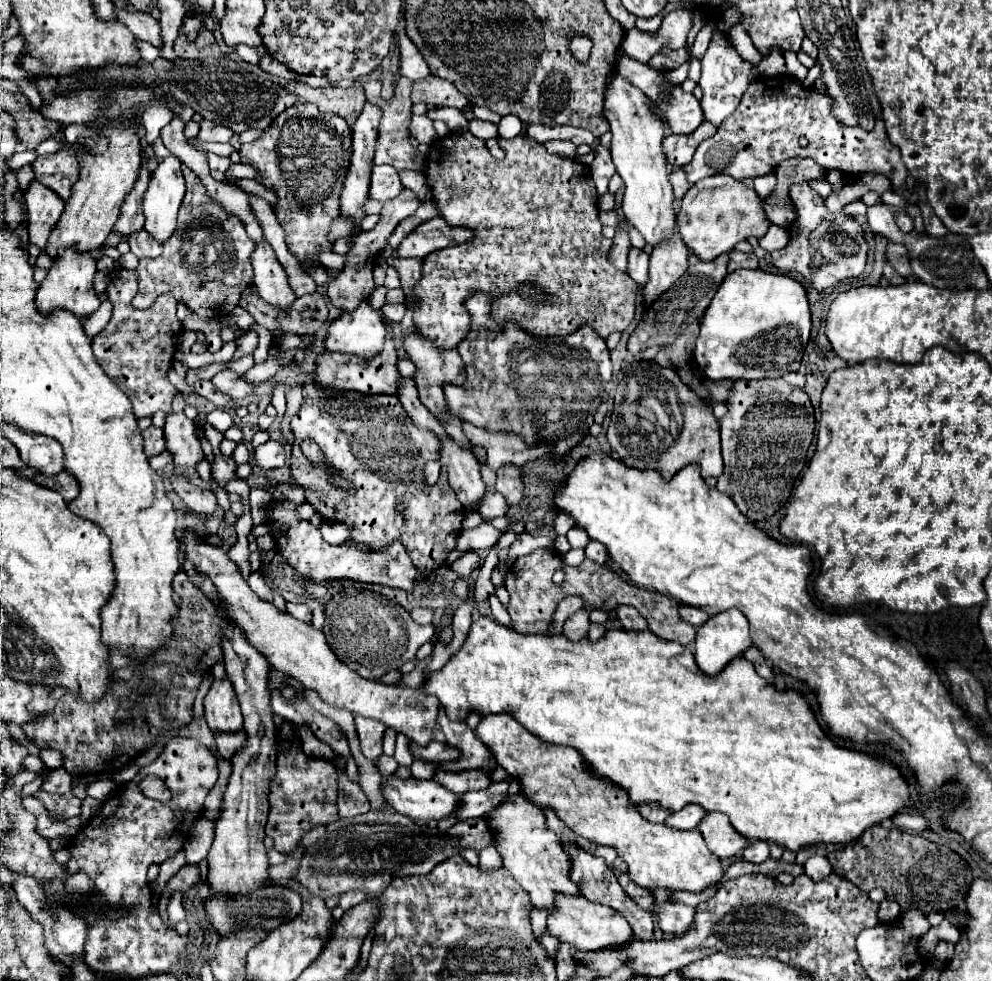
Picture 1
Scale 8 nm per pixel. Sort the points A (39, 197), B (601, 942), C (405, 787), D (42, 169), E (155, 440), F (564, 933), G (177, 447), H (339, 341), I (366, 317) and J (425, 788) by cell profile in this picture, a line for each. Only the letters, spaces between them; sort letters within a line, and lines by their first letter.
A
B F
C J
D
E
G
H I

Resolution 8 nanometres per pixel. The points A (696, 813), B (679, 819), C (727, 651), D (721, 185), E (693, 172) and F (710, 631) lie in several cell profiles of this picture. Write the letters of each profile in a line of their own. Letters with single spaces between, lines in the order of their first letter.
A B
C F
D
E

